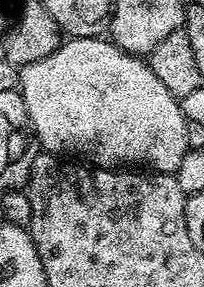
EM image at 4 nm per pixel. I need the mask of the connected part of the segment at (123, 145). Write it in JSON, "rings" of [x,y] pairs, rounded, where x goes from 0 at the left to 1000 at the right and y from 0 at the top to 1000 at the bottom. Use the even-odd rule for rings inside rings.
{"rings":[[[456,132],[324,136],[230,202],[98,240],[93,324],[123,348],[176,484],[201,502],[221,498],[206,505],[265,537],[382,530],[422,544],[397,551],[495,578],[725,578],[775,599],[863,603],[917,523],[917,422],[887,394],[873,338],[848,334],[779,272],[760,272],[696,199],[613,181],[529,136],[436,136]]]}

